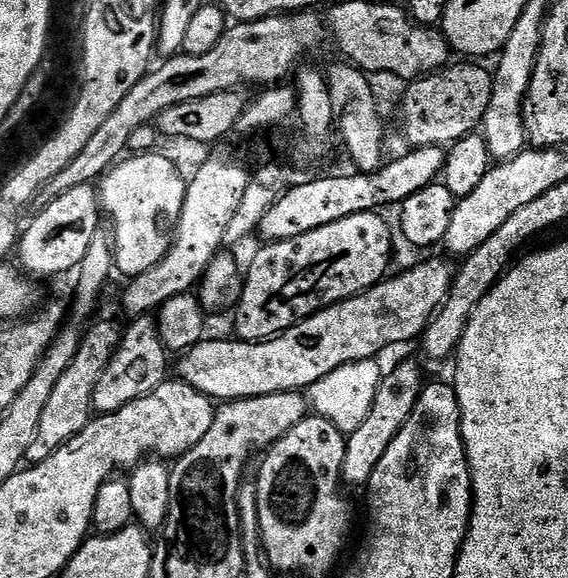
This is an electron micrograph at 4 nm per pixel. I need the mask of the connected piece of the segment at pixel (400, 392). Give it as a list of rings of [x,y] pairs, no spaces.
[[[401,361],[393,370],[382,376],[375,403],[371,403],[371,411],[363,423],[359,423],[359,431],[348,434],[345,442],[345,458],[343,459],[343,471],[341,480],[346,486],[361,485],[368,486],[375,467],[379,467],[379,459],[387,452],[387,447],[399,435],[403,423],[415,411],[415,403],[421,398],[423,380],[421,381],[421,369],[413,361]]]

